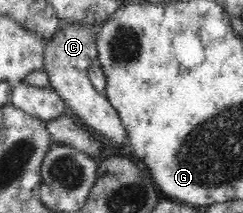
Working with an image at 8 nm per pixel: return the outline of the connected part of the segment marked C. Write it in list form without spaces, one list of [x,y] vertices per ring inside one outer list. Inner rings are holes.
[[[61,20],[58,31],[44,46],[41,68],[48,76],[49,85],[70,104],[73,113],[79,117],[79,120],[82,119],[90,129],[100,133],[114,148],[122,148],[127,138],[125,125],[108,96],[96,90],[88,75],[92,64],[99,59],[98,36],[98,28],[91,20]]]

